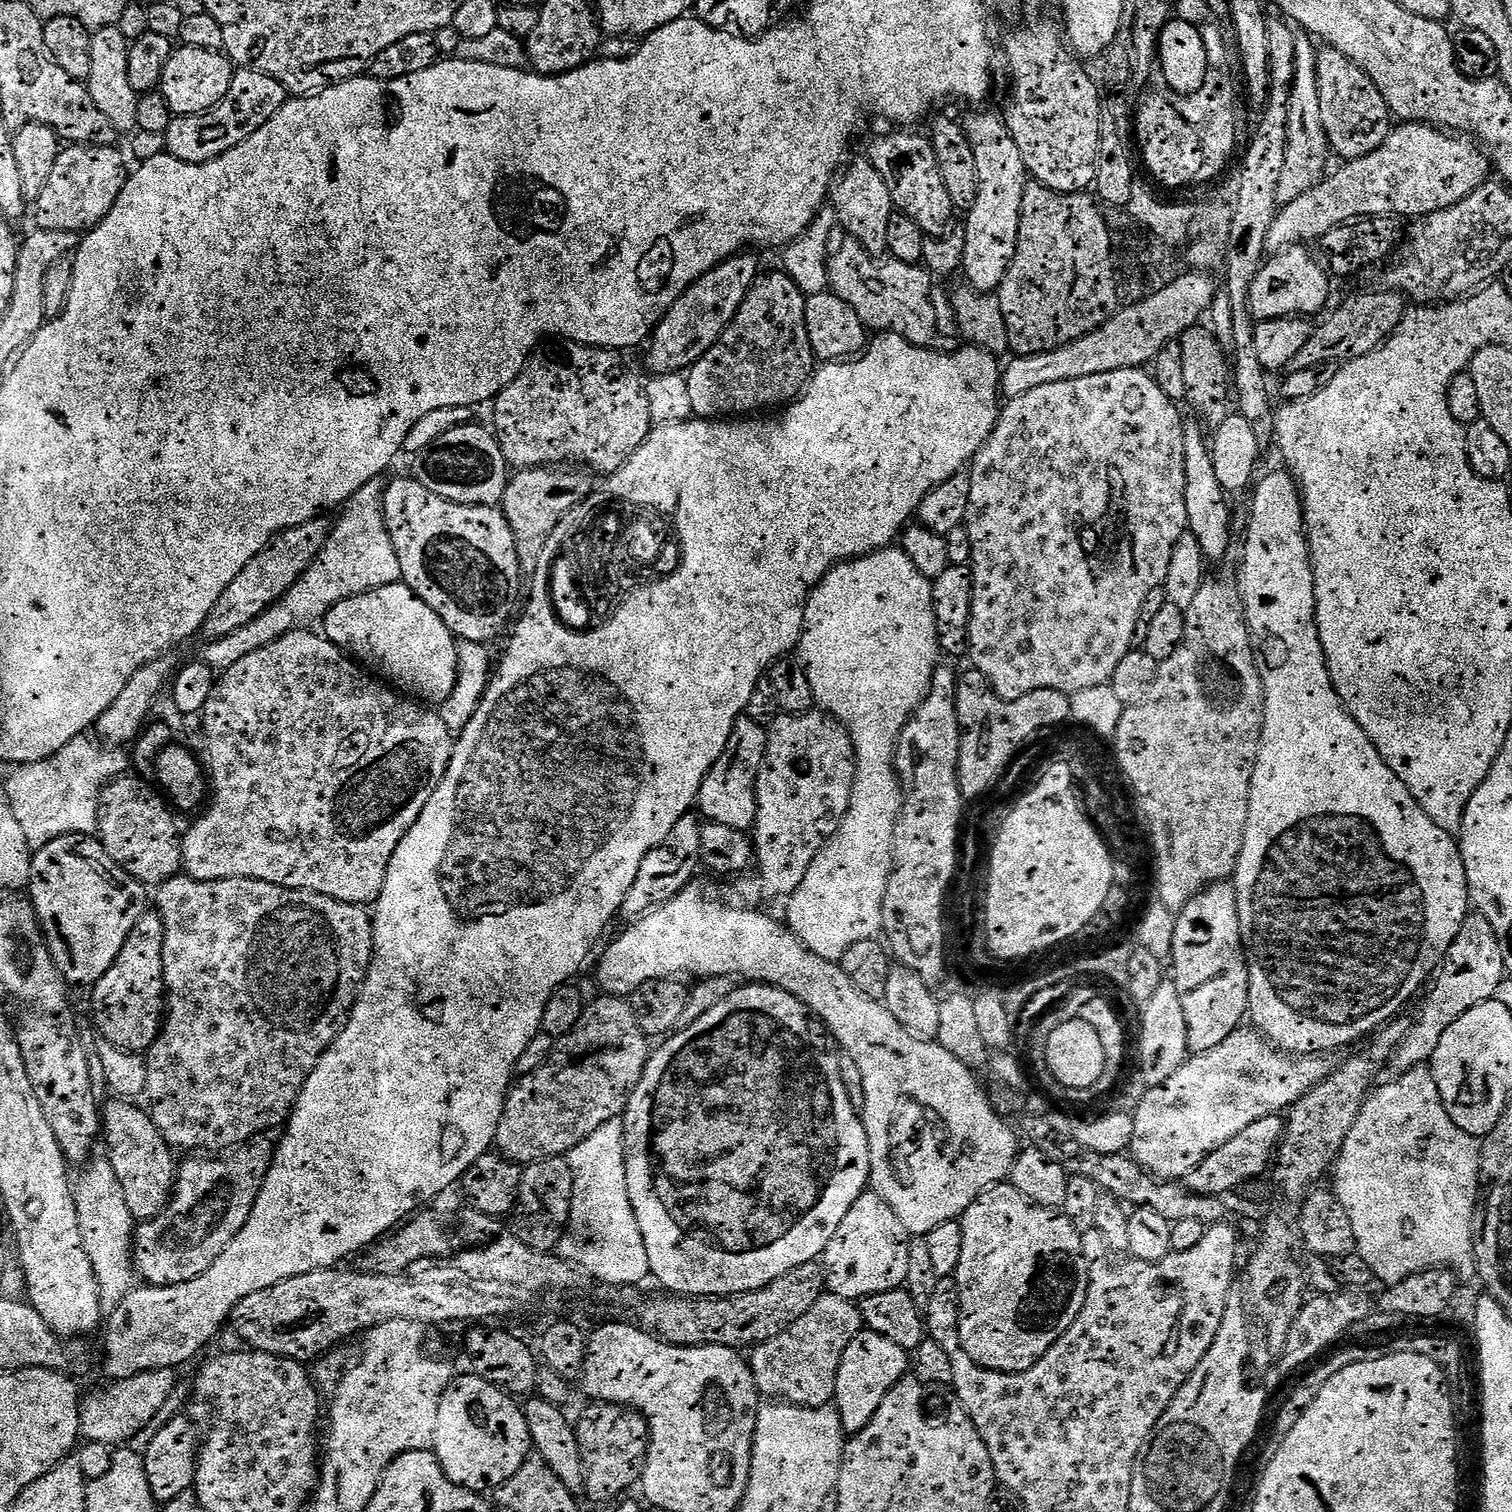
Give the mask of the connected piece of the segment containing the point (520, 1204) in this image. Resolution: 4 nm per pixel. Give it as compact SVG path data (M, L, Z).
M564 1156L535 1160L520 1174L520 1193L516 1199L516 1210L510 1217L512 1231L526 1242L526 1246L539 1252L559 1249L560 1239L568 1231L573 1194L574 1174Z

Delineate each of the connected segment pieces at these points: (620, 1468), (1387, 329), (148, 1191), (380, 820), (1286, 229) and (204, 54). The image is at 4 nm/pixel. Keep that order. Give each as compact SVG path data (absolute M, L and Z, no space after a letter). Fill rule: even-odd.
M592 1402L589 1405L589 1408L581 1414L580 1421L577 1419L574 1424L584 1463L584 1487L586 1496L589 1496L594 1503L611 1505L625 1495L623 1492L627 1488L634 1487L639 1480L641 1483L645 1475L648 1467L648 1422L642 1413L624 1404Z
M1395 290L1383 291L1360 292L1357 296L1342 301L1336 309L1333 307L1323 317L1325 320L1313 327L1306 346L1302 346L1302 350L1294 354L1294 358L1288 363L1287 371L1307 370L1323 364L1336 364L1362 358L1387 342L1404 321L1406 300Z
M112 1098L108 1105L103 1105L102 1136L108 1139L106 1159L112 1164L118 1181L128 1193L135 1219L143 1222L164 1209L174 1191L174 1176L171 1171L168 1173L160 1169L172 1164L168 1157L170 1145L152 1123L151 1115L136 1104L139 1103L128 1098Z
M297 630L262 646L262 650L254 650L254 654L246 654L242 662L234 662L234 666L219 673L210 690L210 698L206 698L204 703L203 716L203 755L206 757L210 788L214 795L203 813L205 816L194 821L189 832L183 833L183 871L195 880L250 878L283 888L302 888L305 892L317 892L326 898L334 898L347 904L375 905L382 894L386 870L390 866L390 858L394 858L394 850L398 850L398 842L402 842L410 826L418 822L418 814L422 814L426 802L430 802L438 782L442 782L448 763L452 760L454 736L444 725L439 711L393 690L324 639L323 635L316 633L315 636L312 630Z
M1404 122L1393 127L1386 142L1378 146L1370 154L1357 160L1341 163L1336 173L1325 175L1324 179L1313 183L1306 190L1306 194L1294 198L1294 202L1283 205L1277 211L1274 222L1266 234L1268 252L1275 254L1285 252L1287 248L1307 245L1307 240L1319 241L1331 228L1339 228L1342 224L1351 224L1365 216L1416 216L1423 218L1434 214L1438 210L1446 210L1462 198L1466 198L1478 186L1482 186L1489 179L1490 160L1475 148L1477 145L1471 139L1460 134L1449 134L1439 127L1427 122Z
M180 46L166 62L158 91L164 96L173 117L193 116L217 108L230 90L234 65L223 51L211 52Z

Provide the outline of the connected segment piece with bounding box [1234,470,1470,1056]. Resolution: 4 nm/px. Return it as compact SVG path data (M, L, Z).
M1287 470L1262 476L1254 484L1256 493L1252 496L1248 537L1244 540L1244 561L1240 564L1238 579L1240 598L1244 601L1244 619L1248 622L1248 633L1252 635L1252 652L1256 655L1256 665L1264 687L1264 729L1260 735L1260 749L1250 786L1242 854L1234 873L1238 922L1244 956L1248 960L1248 1016L1256 1031L1279 1051L1297 1056L1332 1054L1335 1048L1344 1048L1354 1043L1359 1036L1367 1037L1389 1023L1399 1013L1396 1011L1423 986L1424 979L1428 975L1429 979L1439 969L1454 938L1458 938L1458 930L1464 925L1464 919L1470 915L1470 893L1457 837L1442 830L1442 826L1438 826L1430 814L1418 806L1414 794L1410 794L1398 774L1386 766L1374 742L1366 738L1362 726L1358 726L1358 722L1354 722L1354 718L1346 711L1336 687L1330 682L1330 670L1326 666L1316 625L1314 570L1308 549L1308 533L1304 531L1302 492L1296 477Z

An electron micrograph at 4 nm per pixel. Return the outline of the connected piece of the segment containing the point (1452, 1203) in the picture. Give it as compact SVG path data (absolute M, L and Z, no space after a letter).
M1428 1066L1412 1068L1408 1072L1399 1073L1389 1084L1375 1089L1364 1101L1358 1118L1350 1130L1344 1143L1344 1149L1336 1157L1334 1176L1336 1172L1335 1194L1343 1209L1349 1212L1350 1223L1354 1228L1356 1249L1358 1255L1366 1258L1366 1266L1370 1266L1373 1277L1381 1280L1381 1285L1391 1286L1410 1278L1410 1274L1425 1272L1427 1268L1446 1268L1457 1273L1471 1273L1476 1266L1476 1258L1472 1254L1472 1230L1478 1215L1478 1201L1480 1198L1480 1149L1481 1141L1477 1137L1466 1134L1454 1126L1450 1114L1446 1114L1446 1106L1442 1102L1442 1094L1438 1094L1438 1082L1434 1082L1432 1069Z

